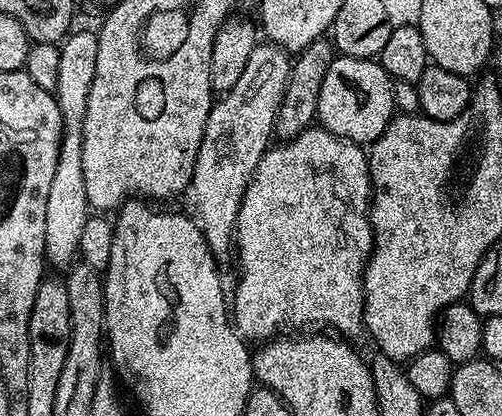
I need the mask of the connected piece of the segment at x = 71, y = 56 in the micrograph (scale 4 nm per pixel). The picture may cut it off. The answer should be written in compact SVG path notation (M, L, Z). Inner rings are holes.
M94 30L77 31L68 34L59 48L61 65L58 66L57 85L53 94L63 118L63 135L59 142L57 173L53 173L53 181L49 184L49 202L45 204L45 259L50 266L52 263L62 269L70 268L76 262L81 233L85 230L85 221L89 217L85 177L81 174L81 145L85 105L97 65L99 41Z

